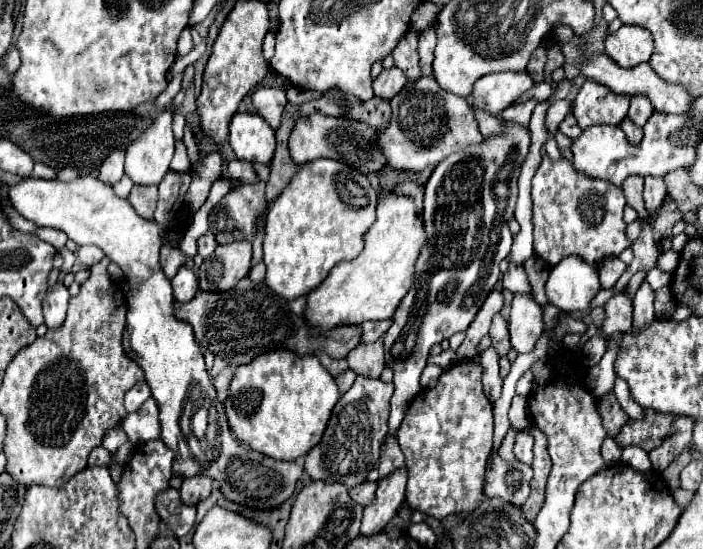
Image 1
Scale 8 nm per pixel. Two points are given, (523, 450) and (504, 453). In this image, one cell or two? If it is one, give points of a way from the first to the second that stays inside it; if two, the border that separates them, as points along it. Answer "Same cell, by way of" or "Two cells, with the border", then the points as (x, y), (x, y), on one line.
Two cells, with the border (515, 460), (513, 447), (515, 439), (517, 438), (517, 435), (520, 433), (520, 431)

